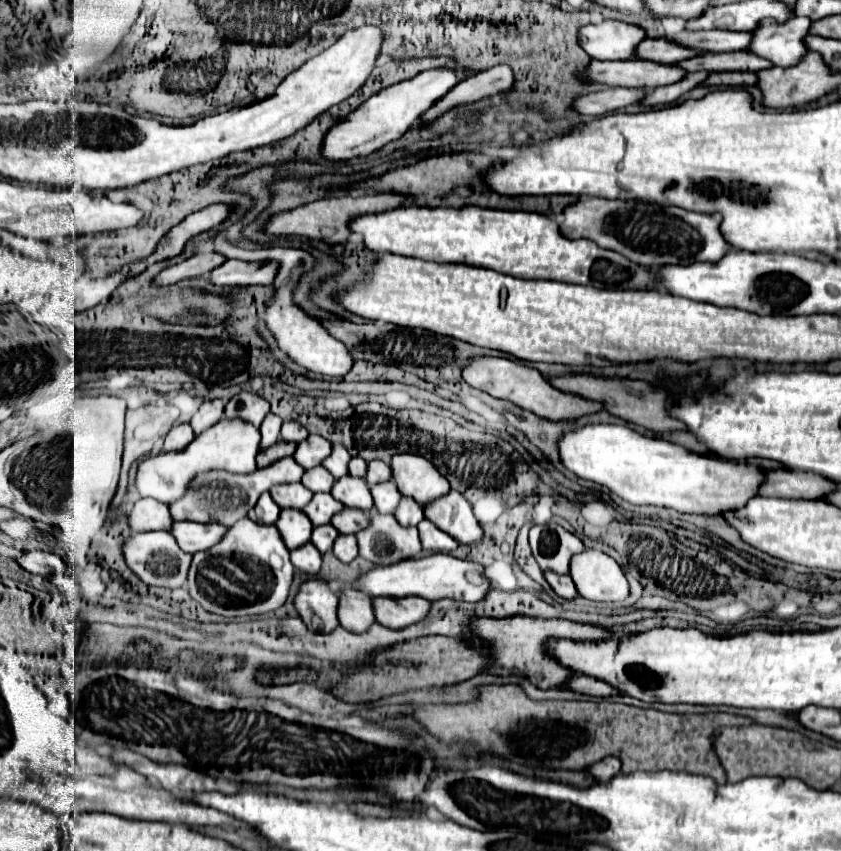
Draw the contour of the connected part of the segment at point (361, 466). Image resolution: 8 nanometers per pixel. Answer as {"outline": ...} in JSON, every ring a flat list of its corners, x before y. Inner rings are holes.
{"outline":[[351,458,349,460,349,474,357,478,365,478,367,472,367,462,363,458]]}

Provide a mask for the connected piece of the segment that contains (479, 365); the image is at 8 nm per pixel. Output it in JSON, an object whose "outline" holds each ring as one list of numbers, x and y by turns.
{"outline":[[477,358,463,370,463,376,465,376,465,382,471,384,473,388,479,388,495,398,509,400,509,402,517,404,519,408,529,410,551,422,575,422,587,414,595,414,595,412,603,410,603,404,583,400,581,396,575,396,575,394,565,394,565,392,553,388,539,374,539,370,525,366,525,364,515,364,507,358]]}

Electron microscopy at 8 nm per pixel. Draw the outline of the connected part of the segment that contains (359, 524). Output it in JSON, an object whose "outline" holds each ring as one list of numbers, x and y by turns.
{"outline":[[343,508,341,514,333,516,331,526,335,526,335,530,339,530,339,534,355,534,357,530,365,528,369,524,369,516,363,510,355,510,355,508]]}

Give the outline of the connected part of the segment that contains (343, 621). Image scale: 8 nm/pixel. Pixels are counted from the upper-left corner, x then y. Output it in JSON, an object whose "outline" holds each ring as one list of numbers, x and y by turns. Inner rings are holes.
{"outline":[[339,586,339,606,337,606,337,618,339,624,349,632,365,632,373,622,373,606,371,598,359,590,353,590,351,586]]}

